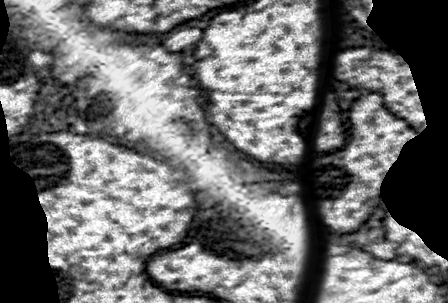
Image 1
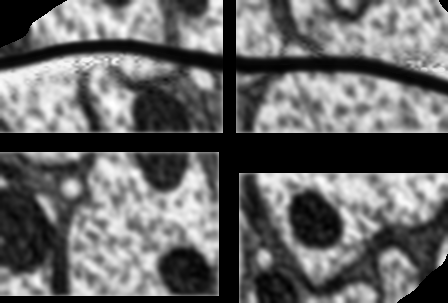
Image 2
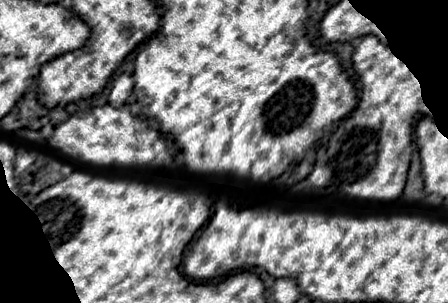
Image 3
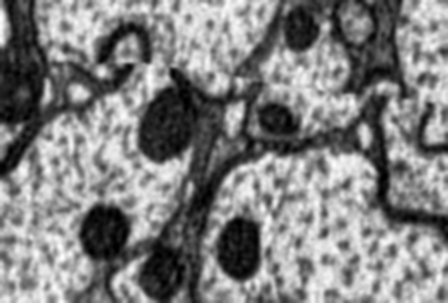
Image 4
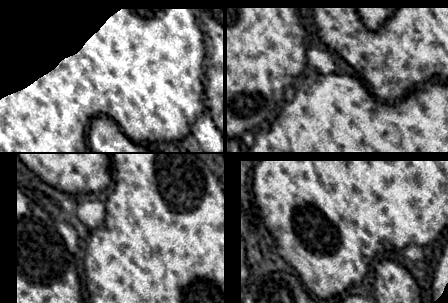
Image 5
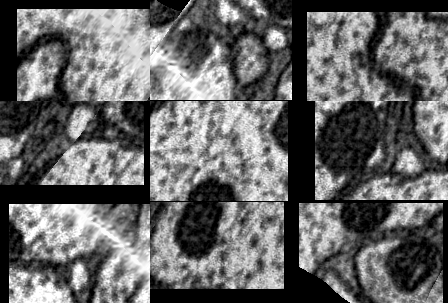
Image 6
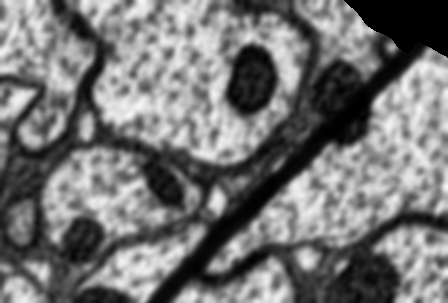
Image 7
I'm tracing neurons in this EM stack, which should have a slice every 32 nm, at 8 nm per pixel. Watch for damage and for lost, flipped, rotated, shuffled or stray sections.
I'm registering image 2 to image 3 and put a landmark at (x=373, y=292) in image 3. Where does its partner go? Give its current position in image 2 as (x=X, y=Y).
(x=78, y=283)

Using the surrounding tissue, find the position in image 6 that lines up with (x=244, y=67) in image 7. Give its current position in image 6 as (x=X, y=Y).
(x=205, y=239)

